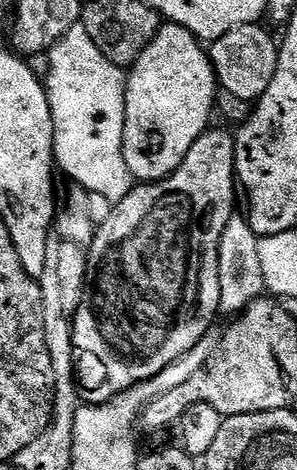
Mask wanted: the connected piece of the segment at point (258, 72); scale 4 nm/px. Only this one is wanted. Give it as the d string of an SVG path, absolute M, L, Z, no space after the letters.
M244 24L233 28L222 39L212 42L209 49L213 61L213 69L218 75L220 88L237 99L253 103L266 93L267 87L275 77L278 65L279 45L276 38L262 24Z

